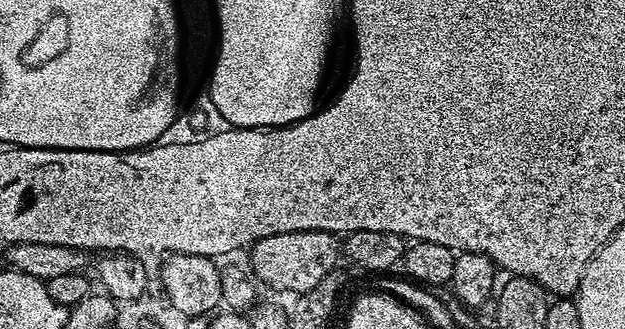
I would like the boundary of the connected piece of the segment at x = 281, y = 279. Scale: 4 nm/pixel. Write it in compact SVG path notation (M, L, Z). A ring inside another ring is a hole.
M292 231L280 235L268 235L249 246L250 265L253 276L263 285L274 289L283 289L289 295L312 291L324 275L339 268L340 241L335 234L324 231ZM254 268L254 269L253 269ZM262 281L263 283L262 283Z

